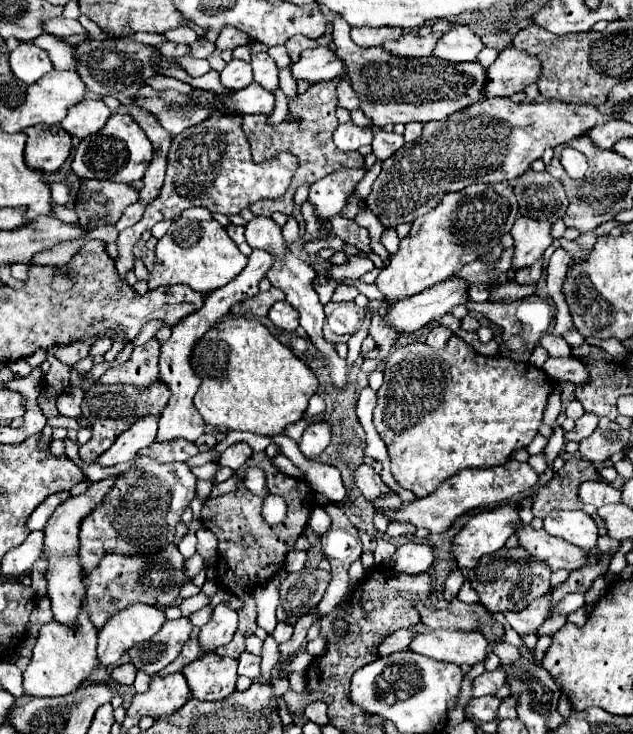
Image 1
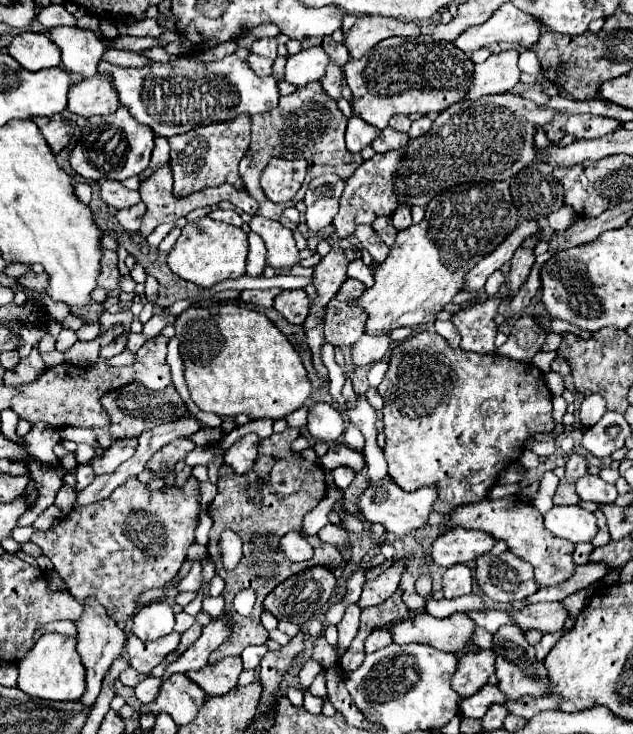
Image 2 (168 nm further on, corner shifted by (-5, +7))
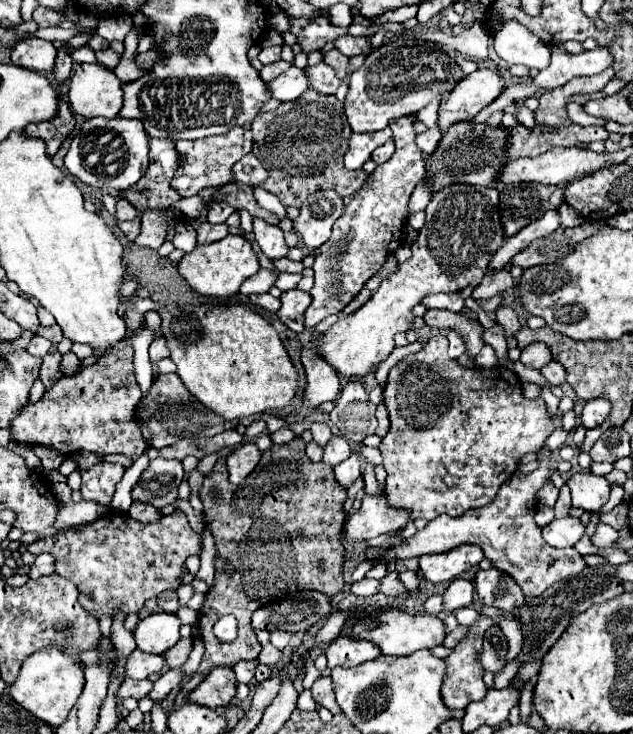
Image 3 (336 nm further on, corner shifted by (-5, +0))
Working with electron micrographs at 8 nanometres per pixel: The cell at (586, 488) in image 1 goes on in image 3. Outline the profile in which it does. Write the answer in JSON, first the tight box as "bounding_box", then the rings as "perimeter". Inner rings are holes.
{"bounding_box":[567,472,609,512],"perimeter":[[[579,472],[567,480],[575,508],[597,512],[609,500],[609,482],[591,472]]]}

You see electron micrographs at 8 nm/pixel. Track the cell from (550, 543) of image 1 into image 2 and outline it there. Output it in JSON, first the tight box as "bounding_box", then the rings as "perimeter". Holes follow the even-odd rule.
{"bounding_box":[445,495,575,587],"perimeter":[[[515,495],[503,497],[503,499],[487,497],[479,503],[459,505],[457,509],[453,509],[445,527],[447,529],[455,529],[455,527],[477,529],[477,531],[485,531],[491,537],[495,537],[495,541],[505,541],[511,553],[515,553],[517,557],[533,565],[535,583],[539,587],[559,585],[561,581],[567,581],[575,573],[575,563],[573,563],[575,545],[571,541],[553,537],[543,527],[543,515],[529,501],[521,501],[521,497],[515,497]]]}

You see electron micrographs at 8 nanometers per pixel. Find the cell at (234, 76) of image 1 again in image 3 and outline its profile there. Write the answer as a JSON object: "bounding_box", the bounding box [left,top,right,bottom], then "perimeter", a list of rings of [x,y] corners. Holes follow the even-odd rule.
{"bounding_box":[259,60,291,82],"perimeter":[[[277,60],[277,62],[273,62],[273,64],[263,66],[263,68],[259,70],[259,76],[263,78],[263,82],[271,82],[271,80],[275,80],[275,78],[277,78],[281,72],[285,72],[287,68],[291,68],[291,64],[289,64],[289,62]]]}

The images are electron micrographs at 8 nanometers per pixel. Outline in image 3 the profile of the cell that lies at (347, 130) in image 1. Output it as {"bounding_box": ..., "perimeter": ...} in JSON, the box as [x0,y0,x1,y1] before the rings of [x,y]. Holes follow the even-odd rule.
{"bounding_box":[345,128,391,170],"perimeter":[[[385,128],[381,132],[371,132],[371,134],[351,134],[349,140],[349,150],[345,154],[345,168],[349,170],[357,170],[361,168],[373,154],[373,150],[377,146],[381,146],[383,142],[387,142],[391,138],[391,130]]]}

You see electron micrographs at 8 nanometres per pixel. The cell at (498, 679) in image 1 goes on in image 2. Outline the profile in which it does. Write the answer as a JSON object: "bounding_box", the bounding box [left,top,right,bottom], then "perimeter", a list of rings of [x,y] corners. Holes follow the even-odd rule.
{"bounding_box":[453,649,495,697],"perimeter":[[[477,649],[467,651],[459,657],[457,673],[453,673],[453,691],[457,691],[461,697],[475,695],[489,679],[489,675],[495,673],[495,653],[489,649]]]}

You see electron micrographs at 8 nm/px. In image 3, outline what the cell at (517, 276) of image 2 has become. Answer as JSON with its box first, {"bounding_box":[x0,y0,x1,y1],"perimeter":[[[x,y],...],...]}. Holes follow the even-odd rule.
{"bounding_box":[497,306,519,338],"perimeter":[[[499,306],[499,308],[497,308],[497,322],[505,328],[507,338],[515,336],[515,332],[519,330],[519,320],[517,320],[517,312],[515,312],[515,308]]]}

